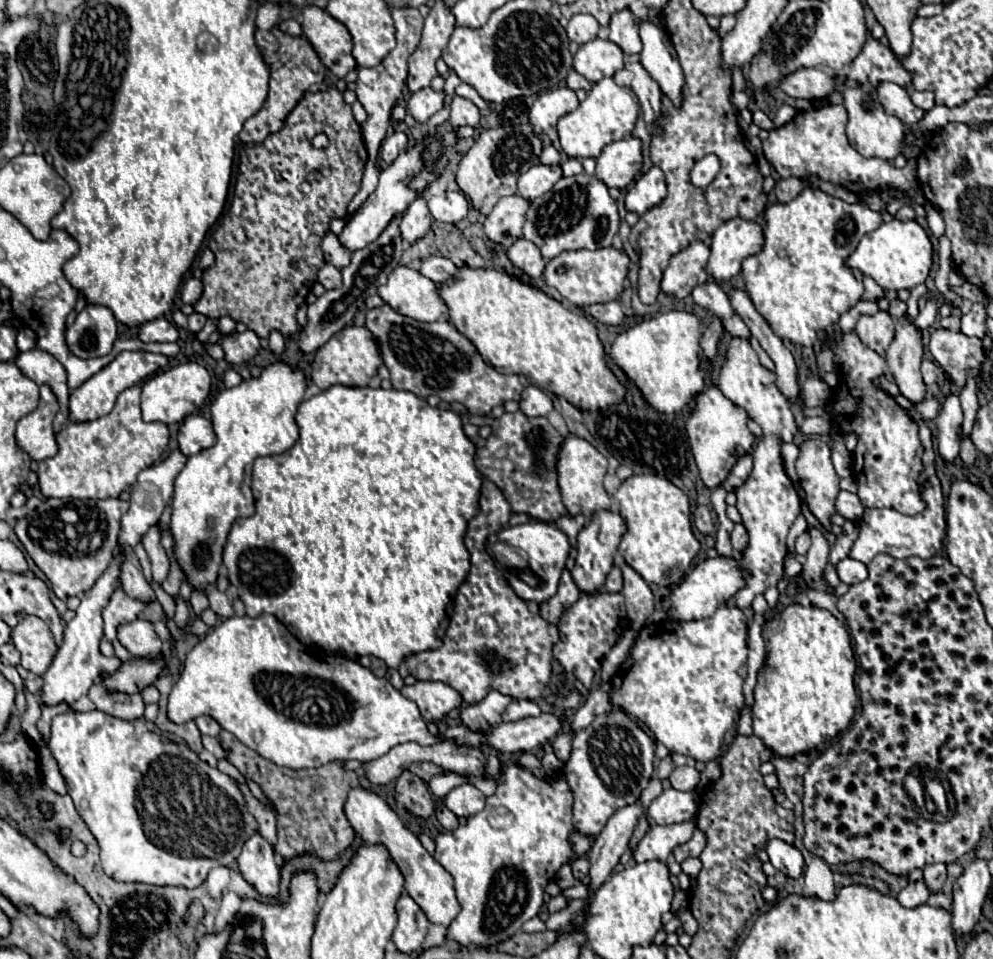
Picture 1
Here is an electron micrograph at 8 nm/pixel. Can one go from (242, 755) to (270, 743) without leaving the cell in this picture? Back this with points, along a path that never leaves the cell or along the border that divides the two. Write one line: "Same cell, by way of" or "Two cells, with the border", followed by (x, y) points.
Two cells, with the border (222, 729), (234, 734), (245, 746), (249, 746), (259, 756), (274, 762), (277, 766), (292, 768), (293, 770), (313, 769), (320, 766)

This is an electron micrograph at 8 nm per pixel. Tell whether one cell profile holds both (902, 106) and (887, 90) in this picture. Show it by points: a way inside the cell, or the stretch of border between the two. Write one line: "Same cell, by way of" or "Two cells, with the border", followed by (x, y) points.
Same cell, by way of (894, 98)

